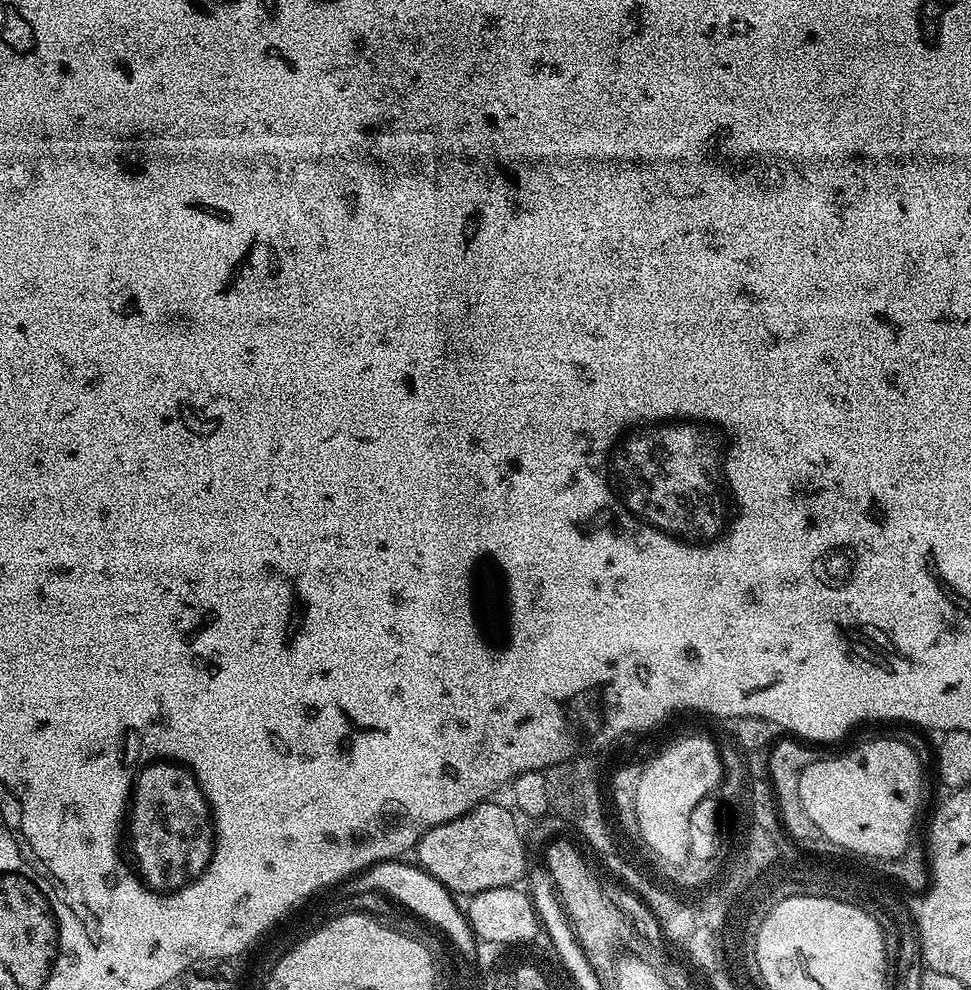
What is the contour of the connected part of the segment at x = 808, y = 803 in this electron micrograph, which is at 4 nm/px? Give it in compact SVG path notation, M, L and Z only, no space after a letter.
M872 740L853 752L832 756L829 760L817 758L802 774L798 782L798 794L810 822L818 826L821 837L830 843L840 843L846 850L872 852L873 858L886 858L904 852L913 839L912 827L916 824L916 811L920 808L920 787L924 784L924 772L920 760L908 744L900 740Z

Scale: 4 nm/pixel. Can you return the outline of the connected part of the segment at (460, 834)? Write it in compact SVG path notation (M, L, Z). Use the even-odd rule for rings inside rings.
M485 802L464 816L434 826L416 843L419 867L445 885L449 892L471 898L478 892L519 885L529 871L524 857L525 837L520 837L515 818L497 802Z

